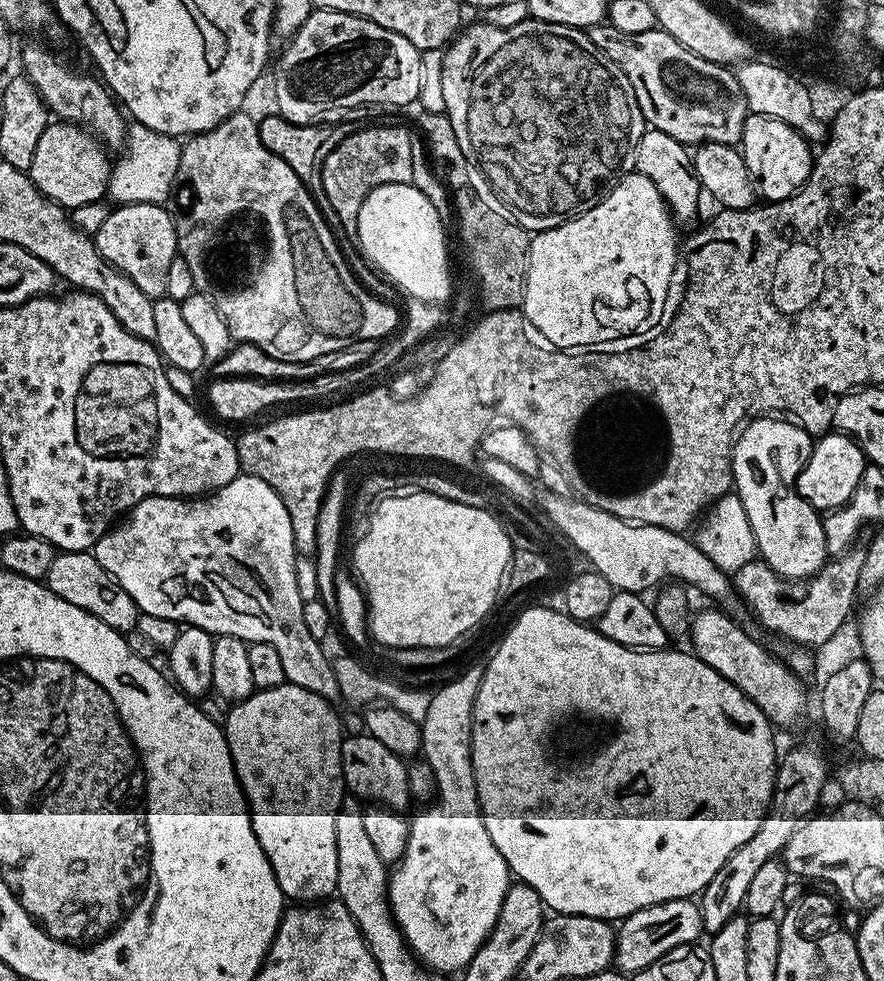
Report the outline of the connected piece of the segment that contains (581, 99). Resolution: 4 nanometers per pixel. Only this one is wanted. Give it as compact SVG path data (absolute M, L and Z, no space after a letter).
M527 18L514 26L496 26L485 22L477 22L463 29L443 49L441 62L441 92L445 103L444 113L448 116L454 128L454 135L461 147L461 153L469 165L477 164L484 171L490 187L496 191L496 196L505 204L507 215L513 216L529 233L544 232L547 228L557 228L576 216L581 216L586 210L598 206L602 198L622 178L636 167L636 151L638 142L646 130L646 118L634 98L634 90L630 86L630 78L615 64L594 42L590 42L587 31L583 28L571 28L561 24L551 24L541 20Z

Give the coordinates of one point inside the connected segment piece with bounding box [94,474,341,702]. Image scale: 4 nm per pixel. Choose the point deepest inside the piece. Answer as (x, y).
(225, 563)

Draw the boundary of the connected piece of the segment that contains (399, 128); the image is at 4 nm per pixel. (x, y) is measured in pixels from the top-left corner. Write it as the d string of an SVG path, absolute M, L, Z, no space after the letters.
M400 123L396 126L357 127L326 158L320 171L319 191L324 191L336 220L348 231L356 231L356 215L362 202L378 186L411 184L414 178L414 159L410 138L412 132Z

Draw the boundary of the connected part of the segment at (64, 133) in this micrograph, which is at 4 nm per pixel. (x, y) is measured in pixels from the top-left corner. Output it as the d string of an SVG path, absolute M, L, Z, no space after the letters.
M52 122L46 130L42 130L42 138L38 138L38 146L34 149L34 162L30 162L26 171L43 196L48 197L52 203L60 205L61 208L71 210L86 202L105 199L110 175L110 156L108 160L107 154L109 155L105 145L101 144L88 129L78 124Z

